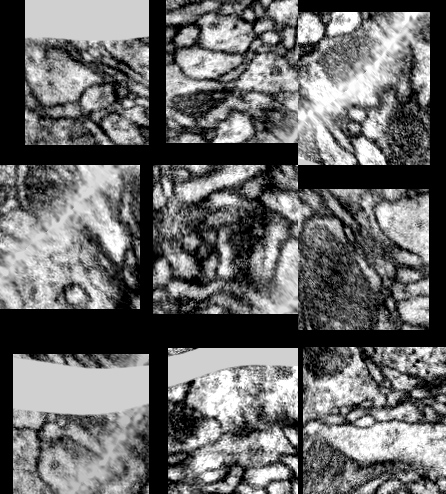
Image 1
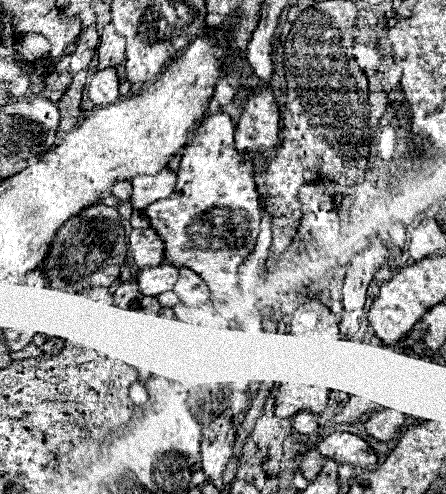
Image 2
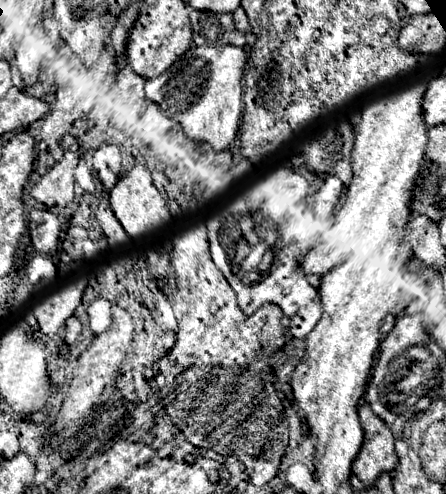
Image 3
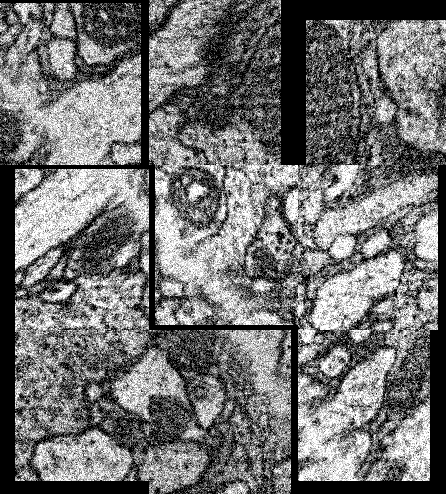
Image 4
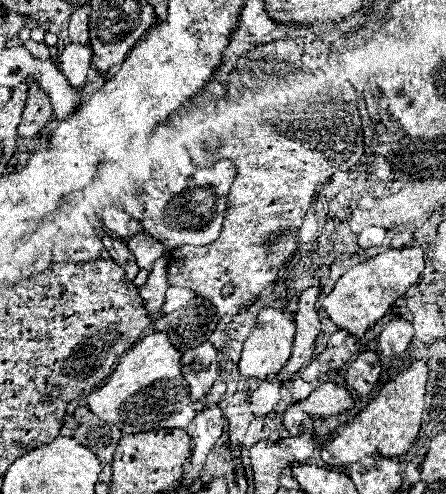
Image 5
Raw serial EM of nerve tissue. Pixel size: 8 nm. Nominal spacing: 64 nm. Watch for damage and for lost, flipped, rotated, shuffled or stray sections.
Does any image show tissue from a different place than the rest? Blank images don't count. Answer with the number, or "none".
1

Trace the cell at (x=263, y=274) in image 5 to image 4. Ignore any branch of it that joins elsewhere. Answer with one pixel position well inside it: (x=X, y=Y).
(x=276, y=133)

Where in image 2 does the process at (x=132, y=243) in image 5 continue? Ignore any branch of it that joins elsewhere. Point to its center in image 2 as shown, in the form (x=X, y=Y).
(x=156, y=281)

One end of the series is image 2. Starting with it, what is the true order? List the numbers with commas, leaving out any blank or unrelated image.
2, 4, 3, 5

